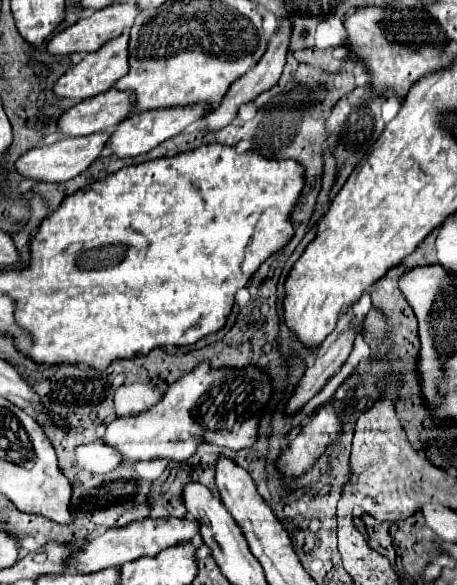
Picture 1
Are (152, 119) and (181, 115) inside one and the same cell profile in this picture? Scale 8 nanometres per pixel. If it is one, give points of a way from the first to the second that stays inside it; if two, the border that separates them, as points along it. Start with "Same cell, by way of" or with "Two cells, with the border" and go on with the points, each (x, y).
Same cell, by way of (166, 115)

